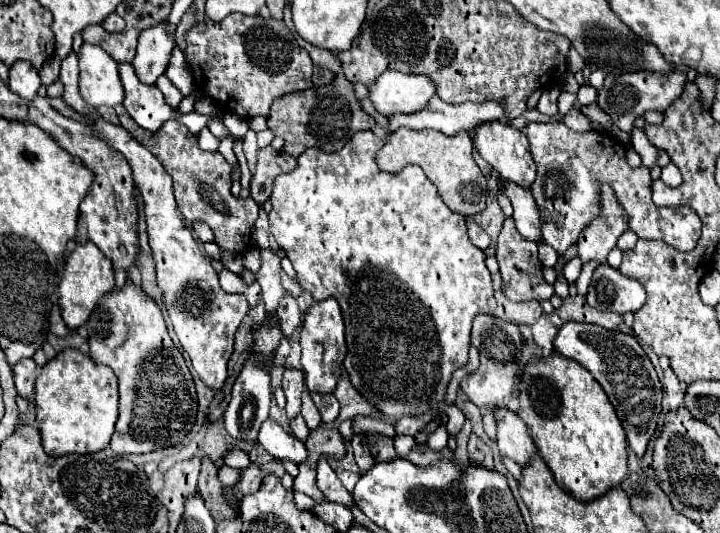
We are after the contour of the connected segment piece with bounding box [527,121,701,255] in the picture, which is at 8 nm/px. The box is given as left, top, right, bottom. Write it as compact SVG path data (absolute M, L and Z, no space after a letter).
M563 121L529 123L529 151L537 165L531 193L539 207L541 241L551 245L557 255L575 245L581 229L597 215L597 183L609 183L619 203L629 215L629 227L641 239L659 239L679 251L691 251L701 235L701 219L691 207L655 207L651 201L651 175L647 167L629 167L625 145L605 133L575 133Z

